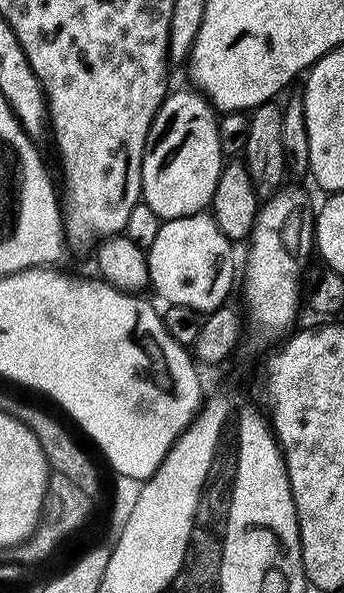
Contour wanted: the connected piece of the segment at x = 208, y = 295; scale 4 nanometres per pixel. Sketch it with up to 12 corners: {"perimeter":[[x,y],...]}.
{"perimeter":[[204,212],[162,221],[152,292],[213,313],[234,292],[233,248]]}

